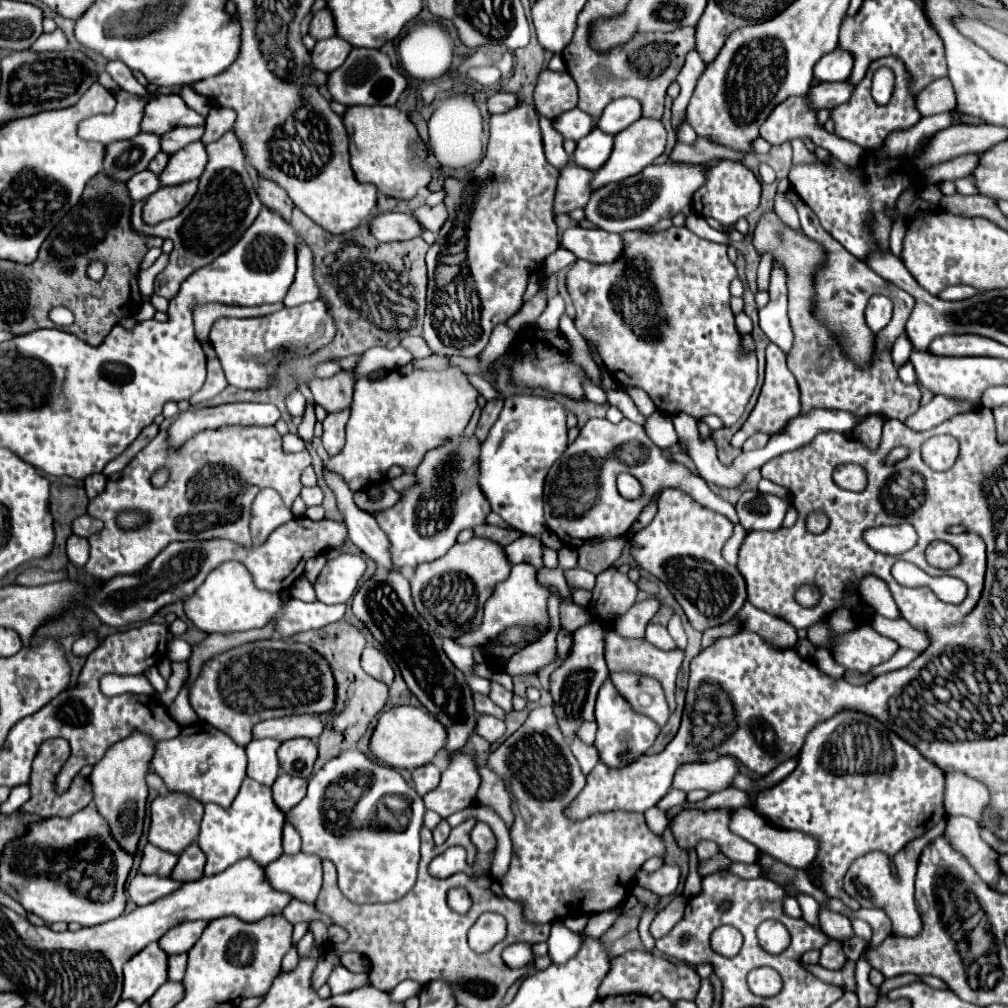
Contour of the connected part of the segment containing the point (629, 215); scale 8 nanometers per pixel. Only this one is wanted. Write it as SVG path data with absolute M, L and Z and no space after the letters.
M664 163L648 165L642 173L628 177L622 183L608 183L592 191L588 205L584 207L586 221L592 225L610 231L624 233L628 229L648 229L660 219L674 217L676 213L690 213L690 199L694 191L704 183L704 167L690 163Z

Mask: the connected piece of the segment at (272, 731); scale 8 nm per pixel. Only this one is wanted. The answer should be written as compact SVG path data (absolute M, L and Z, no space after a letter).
M290 715L280 719L270 719L254 727L254 737L272 737L276 741L288 741L296 737L318 739L324 731L324 723L318 715Z

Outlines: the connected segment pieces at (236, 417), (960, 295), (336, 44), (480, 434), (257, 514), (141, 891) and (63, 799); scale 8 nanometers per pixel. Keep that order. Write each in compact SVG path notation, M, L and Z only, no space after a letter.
M224 403L204 409L188 409L176 417L168 435L172 447L188 441L192 435L206 429L220 429L228 425L276 425L280 411L274 405L262 403Z
M956 285L956 287L946 287L946 289L938 295L938 299L944 299L944 301L962 301L962 299L972 297L974 293L978 293L978 291L972 289L972 287Z
M332 37L332 39L322 39L316 43L314 51L312 51L312 63L314 69L332 73L334 69L340 67L340 63L346 61L346 57L350 55L352 45L348 47L348 43L340 37Z
M500 397L500 401L494 401L494 403L488 403L486 407L484 407L484 411L482 411L482 417L480 417L480 421L478 421L478 427L476 427L476 439L482 443L484 439L486 439L486 435L488 435L488 431L490 431L490 427L494 425L494 421L498 419L498 415L500 415L500 411L502 411L502 405L504 405L504 399Z
M274 489L260 491L260 495L252 503L252 519L250 519L254 545L264 543L274 529L292 519L294 519L292 511L284 505L282 497Z
M138 873L128 885L128 895L136 905L148 905L148 903L152 903L164 895L174 893L180 885L182 885L182 881L176 881L172 877Z
M48 739L40 745L36 757L34 757L34 763L32 763L32 781L30 781L30 791L32 791L32 797L28 799L28 803L24 803L20 807L20 815L22 813L34 813L38 815L40 819L48 819L48 817L70 817L74 813L78 813L80 809L84 809L86 805L90 805L92 801L92 787L88 783L88 779L76 775L70 789L62 795L58 795L54 791L54 777L60 773L60 767L64 765L64 761L68 759L70 755L70 745L68 741L64 739Z

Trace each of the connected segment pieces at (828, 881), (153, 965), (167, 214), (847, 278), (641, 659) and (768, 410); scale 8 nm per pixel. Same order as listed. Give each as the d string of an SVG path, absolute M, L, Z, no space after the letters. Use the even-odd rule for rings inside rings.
M844 709L830 719L818 723L808 735L800 749L798 767L776 787L766 787L756 799L756 809L764 813L774 825L780 823L784 829L796 829L820 839L820 853L814 859L822 867L820 885L826 895L844 901L850 909L860 909L860 903L852 899L844 887L842 879L850 863L870 851L882 851L894 855L912 841L916 835L926 833L944 815L944 773L942 769L926 759L914 745L900 739L882 721L872 715Z
M150 943L124 965L122 999L132 999L138 1005L148 1001L156 989L168 979L168 955L158 943Z
M198 181L180 183L174 187L160 187L156 193L152 193L144 205L144 221L148 225L156 225L164 219L176 217L194 197L198 189Z
M800 199L796 201L796 211L798 211L798 217L800 217L802 231L810 239L816 239L818 243L822 243L826 247L826 263L818 271L818 277L816 277L816 295L812 311L834 333L834 337L838 339L838 342L842 345L844 351L848 353L848 356L856 361L858 367L866 367L874 352L873 346L876 345L877 353L890 350L894 341L900 336L900 333L904 333L904 325L906 325L908 315L912 313L912 307L914 307L914 297L910 297L906 291L902 291L894 283L884 281L866 263L860 263L852 253L848 253L836 239L832 239L832 235L828 235L824 231L824 227L820 227L820 221L816 219L814 211L804 201L800 201ZM872 293L888 295L892 299L892 303L894 303L892 319L877 334L876 340L874 340L875 336L866 325L864 319L864 310Z
M608 631L606 635L606 663L610 671L634 669L644 671L644 675L656 675L660 683L664 683L664 691L668 695L668 703L674 703L674 683L678 669L682 665L684 653L676 651L660 651L650 645L646 639L640 643L628 643L628 639L620 639L616 631Z
M774 343L768 345L766 349L766 368L764 387L760 391L756 407L752 409L746 423L742 425L742 429L732 437L732 445L740 447L750 435L754 433L766 433L766 435L776 435L780 431L784 431L784 427L788 425L790 419L794 419L800 413L800 391L797 381L791 371L788 371L786 355L784 351L780 351L780 347L776 347Z

